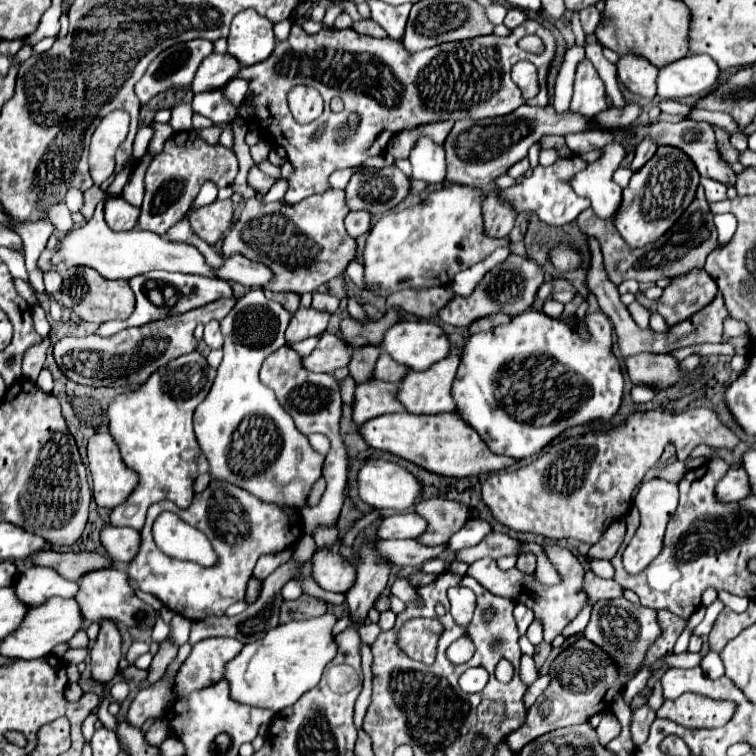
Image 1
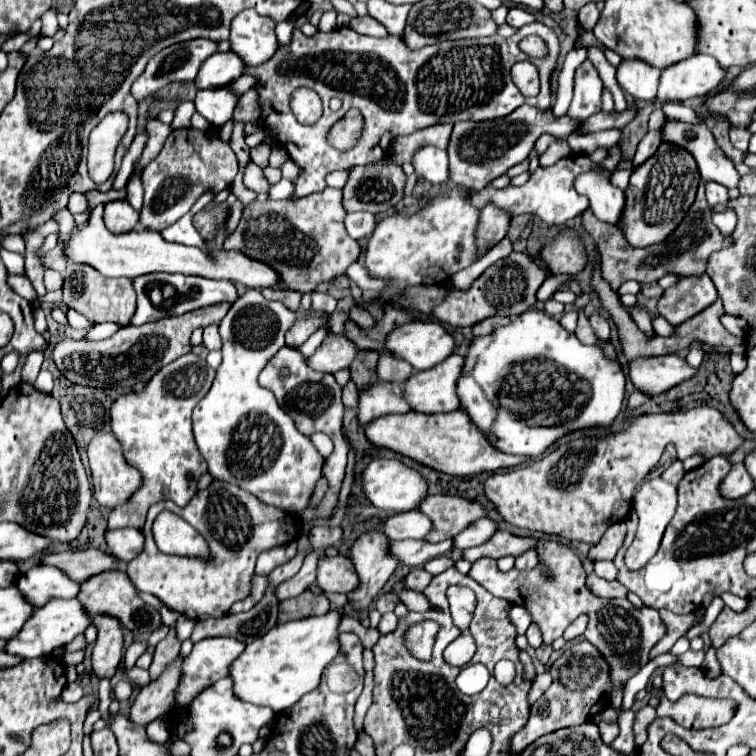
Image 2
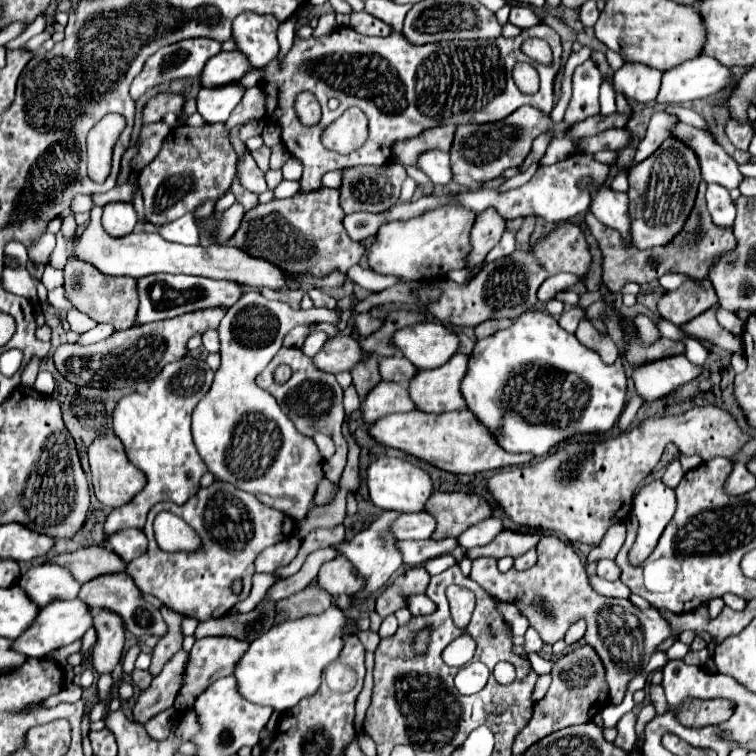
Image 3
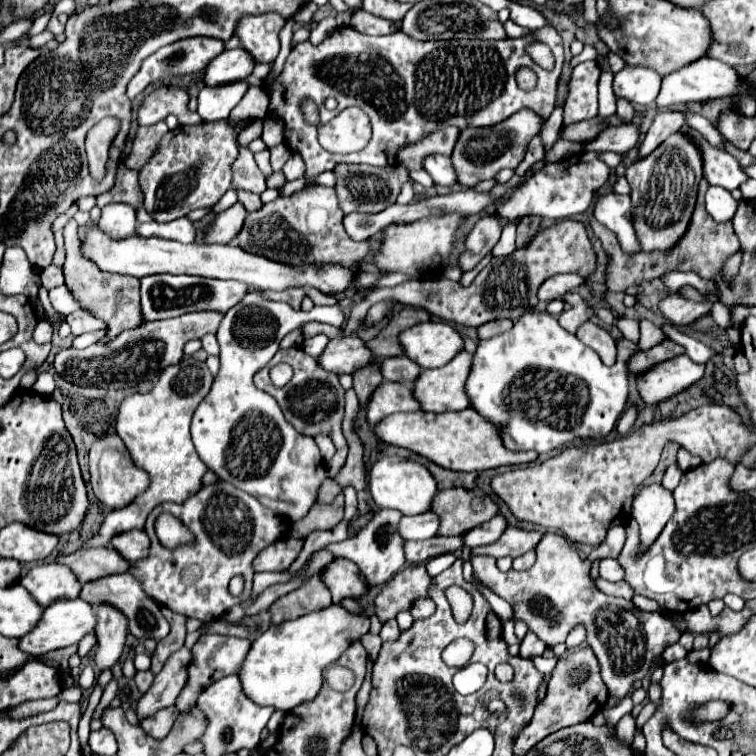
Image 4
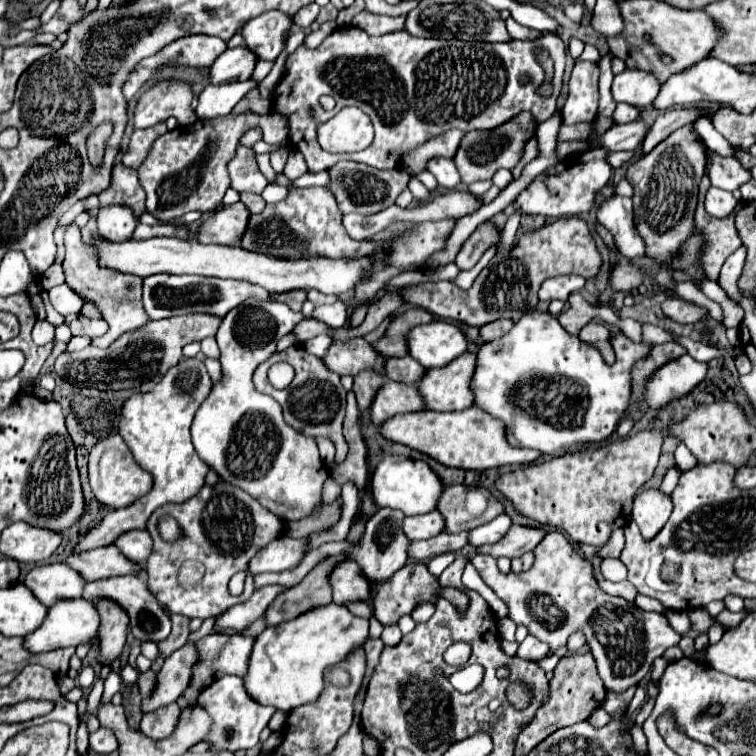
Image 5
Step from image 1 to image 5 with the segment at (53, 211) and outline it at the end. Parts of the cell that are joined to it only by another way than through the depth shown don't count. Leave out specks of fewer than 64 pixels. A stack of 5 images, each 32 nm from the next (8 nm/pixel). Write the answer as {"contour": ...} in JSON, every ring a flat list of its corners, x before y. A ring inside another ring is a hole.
{"contour":[[74,222,68,226,64,234,64,244,66,244,66,258,64,258,66,284,78,296,82,296,84,302,92,302,100,310,100,316,110,326,108,332,102,338,98,338,98,346,112,344,122,332,128,332,146,324,146,312,142,308,142,278,98,268,98,260,94,260,94,256,86,252,86,244,80,238,80,228]]}

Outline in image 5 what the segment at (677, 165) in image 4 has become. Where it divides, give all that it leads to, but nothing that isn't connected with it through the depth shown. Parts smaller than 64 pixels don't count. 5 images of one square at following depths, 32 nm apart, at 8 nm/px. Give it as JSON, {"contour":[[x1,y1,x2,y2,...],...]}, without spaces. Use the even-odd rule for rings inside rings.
{"contour":[[692,124,672,132,650,154,628,166,626,180,630,180,634,188,634,224,646,244,646,252,658,258,660,264,668,266,682,250,682,244,692,236,698,184,704,176,704,166,706,146]]}

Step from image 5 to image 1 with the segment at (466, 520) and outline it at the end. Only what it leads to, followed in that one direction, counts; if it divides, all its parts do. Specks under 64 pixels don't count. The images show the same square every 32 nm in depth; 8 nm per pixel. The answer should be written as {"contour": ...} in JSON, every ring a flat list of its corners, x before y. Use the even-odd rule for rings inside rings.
{"contour":[[444,498,422,500,414,506,414,512,428,522,426,532,416,538,416,542,420,542,422,546,444,544,458,528,462,528,468,518,474,516,472,510]]}

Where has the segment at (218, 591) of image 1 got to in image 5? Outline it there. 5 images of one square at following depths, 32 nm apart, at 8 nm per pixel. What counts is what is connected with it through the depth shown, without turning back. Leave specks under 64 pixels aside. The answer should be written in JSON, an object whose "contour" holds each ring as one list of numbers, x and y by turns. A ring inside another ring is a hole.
{"contour":[[218,482,214,486,204,486,196,496,182,504,164,504,156,508,146,524,146,530,150,532,154,546,152,554,142,568,142,578,146,580,148,590,156,596,156,600,168,608,174,614,184,614,188,618,218,618,222,612,232,608,234,604,246,602,254,592,254,580,252,576,246,576,246,586,242,596,232,596,228,592,228,582,236,572,248,572,248,562,252,556,262,550,266,544,270,544,274,538,280,536,284,528,284,522,268,512,258,500,254,500,244,490,228,484],[162,516,172,516,180,522,184,530,184,538,180,542,168,544,158,536,158,520],[186,560,200,562,204,566,204,578,194,588,184,588,178,582,180,566]]}

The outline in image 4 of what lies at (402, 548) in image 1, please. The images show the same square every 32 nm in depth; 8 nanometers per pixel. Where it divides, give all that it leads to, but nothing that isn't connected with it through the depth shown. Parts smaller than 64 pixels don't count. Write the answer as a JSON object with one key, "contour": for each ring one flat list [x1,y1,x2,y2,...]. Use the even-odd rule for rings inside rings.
{"contour":[[446,536,446,538,428,538,428,540,408,540,404,542,404,556,408,564,424,564,426,560,440,556,440,554,448,554,448,552,456,552,462,548,462,540,460,536]]}

